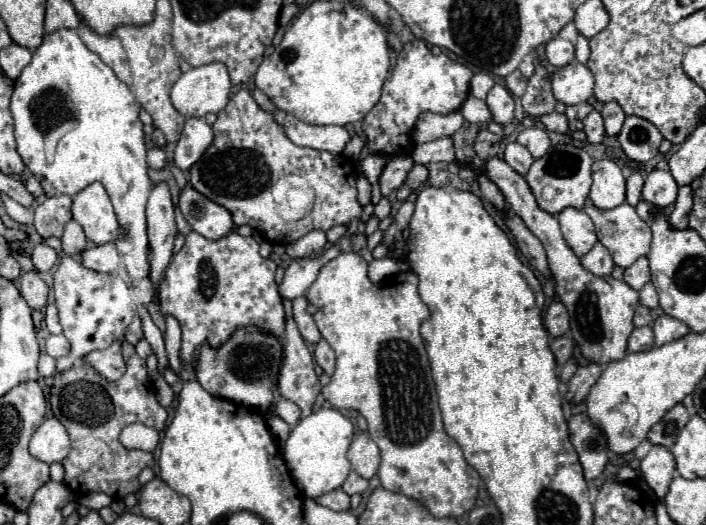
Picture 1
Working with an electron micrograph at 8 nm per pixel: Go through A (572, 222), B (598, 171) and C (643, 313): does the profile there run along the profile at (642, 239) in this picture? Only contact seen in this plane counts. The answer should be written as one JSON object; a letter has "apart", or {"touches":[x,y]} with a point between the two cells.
{"A":{"touches":[592,222]},"B":{"touches":[605,209]},"C":"apart"}

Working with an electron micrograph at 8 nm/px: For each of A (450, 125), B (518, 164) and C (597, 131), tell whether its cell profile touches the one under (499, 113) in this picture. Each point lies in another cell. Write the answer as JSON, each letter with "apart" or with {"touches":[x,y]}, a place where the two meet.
{"A":"apart","B":"apart","C":"apart"}

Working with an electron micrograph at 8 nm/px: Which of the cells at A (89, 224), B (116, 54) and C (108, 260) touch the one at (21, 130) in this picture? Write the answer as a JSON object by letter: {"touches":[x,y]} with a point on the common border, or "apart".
{"A":{"touches":[107,195]},"B":{"touches":[100,58]},"C":{"touches":[116,249]}}

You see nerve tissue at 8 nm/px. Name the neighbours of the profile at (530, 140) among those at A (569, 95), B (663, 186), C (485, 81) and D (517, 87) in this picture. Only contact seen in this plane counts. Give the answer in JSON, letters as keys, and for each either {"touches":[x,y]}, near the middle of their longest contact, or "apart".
{"A":"apart","B":"apart","C":"apart","D":"apart"}

